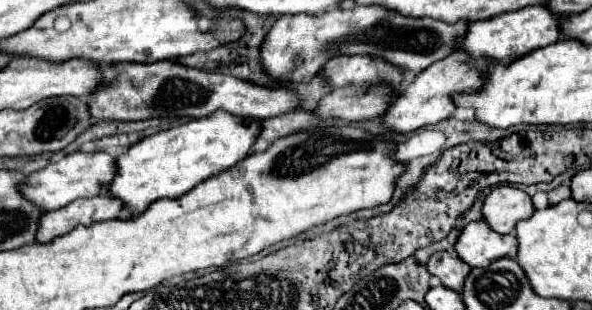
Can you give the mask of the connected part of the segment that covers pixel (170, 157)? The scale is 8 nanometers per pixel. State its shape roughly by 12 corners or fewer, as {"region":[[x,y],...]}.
{"region":[[219,110],[115,158],[137,216],[249,156],[261,124]]}

